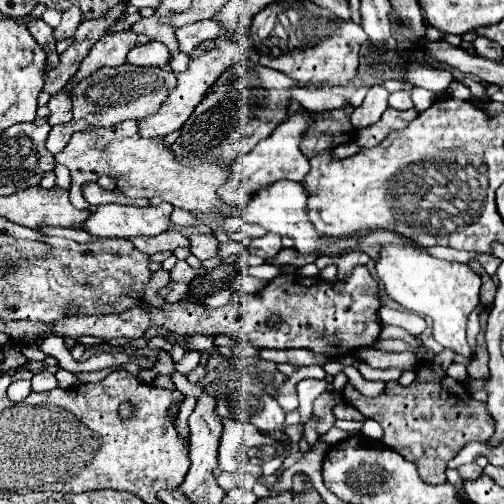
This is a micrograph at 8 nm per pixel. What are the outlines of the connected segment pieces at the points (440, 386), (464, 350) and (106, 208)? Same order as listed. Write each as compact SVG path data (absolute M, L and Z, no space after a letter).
M427 365L417 369L417 379L409 387L401 387L397 381L391 381L383 395L365 397L347 383L343 399L357 407L365 417L379 421L385 429L383 443L401 453L407 461L415 463L419 477L429 485L445 483L447 461L451 461L467 443L487 441L495 431L495 421L491 419L485 403L469 397L465 385L451 377L435 379Z
M387 243L377 259L377 275L385 283L385 291L393 301L403 305L407 311L421 317L429 315L433 319L433 337L437 343L467 359L473 357L473 351L465 339L465 327L469 313L479 307L481 279L469 265L435 259L411 245Z
M161 203L157 207L133 205L99 205L85 223L85 231L95 237L129 239L137 235L159 235L169 229L169 215L173 205Z

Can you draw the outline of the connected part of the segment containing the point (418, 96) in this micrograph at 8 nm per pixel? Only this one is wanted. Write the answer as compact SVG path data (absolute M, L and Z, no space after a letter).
M417 87L414 89L411 99L414 104L414 108L418 112L423 112L428 109L434 101L434 93L424 88Z

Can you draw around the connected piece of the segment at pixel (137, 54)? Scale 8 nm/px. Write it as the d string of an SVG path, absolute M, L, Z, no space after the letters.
M151 41L151 43L145 43L145 45L135 45L127 53L127 63L141 65L141 67L149 67L149 65L161 67L161 65L167 63L167 59L169 59L169 51L159 41Z

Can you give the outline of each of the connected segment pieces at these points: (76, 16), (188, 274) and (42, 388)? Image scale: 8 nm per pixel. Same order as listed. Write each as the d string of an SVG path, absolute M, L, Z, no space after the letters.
M69 7L63 13L63 17L61 17L59 27L53 29L55 41L59 41L59 39L71 39L75 35L79 23L81 23L81 11L79 11L79 7Z
M177 261L177 265L169 271L173 281L191 281L197 273L202 273L202 268L193 269L187 265L187 261Z
M37 371L33 375L31 383L33 383L33 391L37 391L37 393L45 393L45 391L51 391L57 387L57 379L51 371Z

